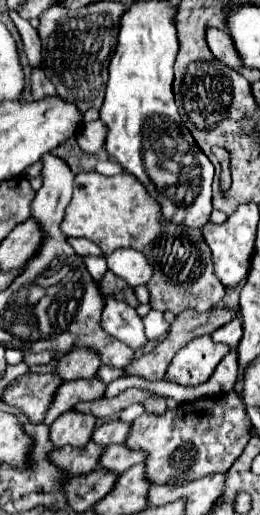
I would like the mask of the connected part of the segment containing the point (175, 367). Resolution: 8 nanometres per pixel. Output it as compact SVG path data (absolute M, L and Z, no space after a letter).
M201 336L191 340L167 368L165 380L181 386L197 386L209 380L217 364L231 352L227 344L213 342L211 336Z

